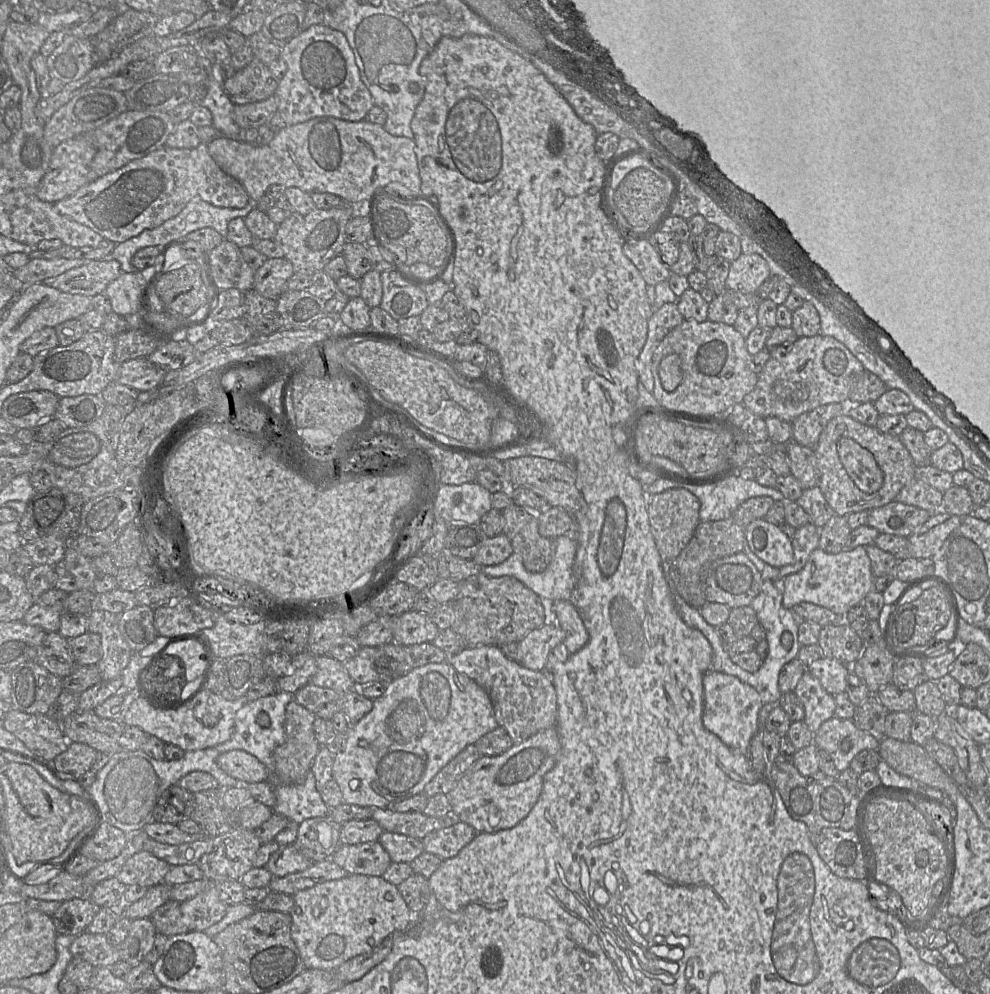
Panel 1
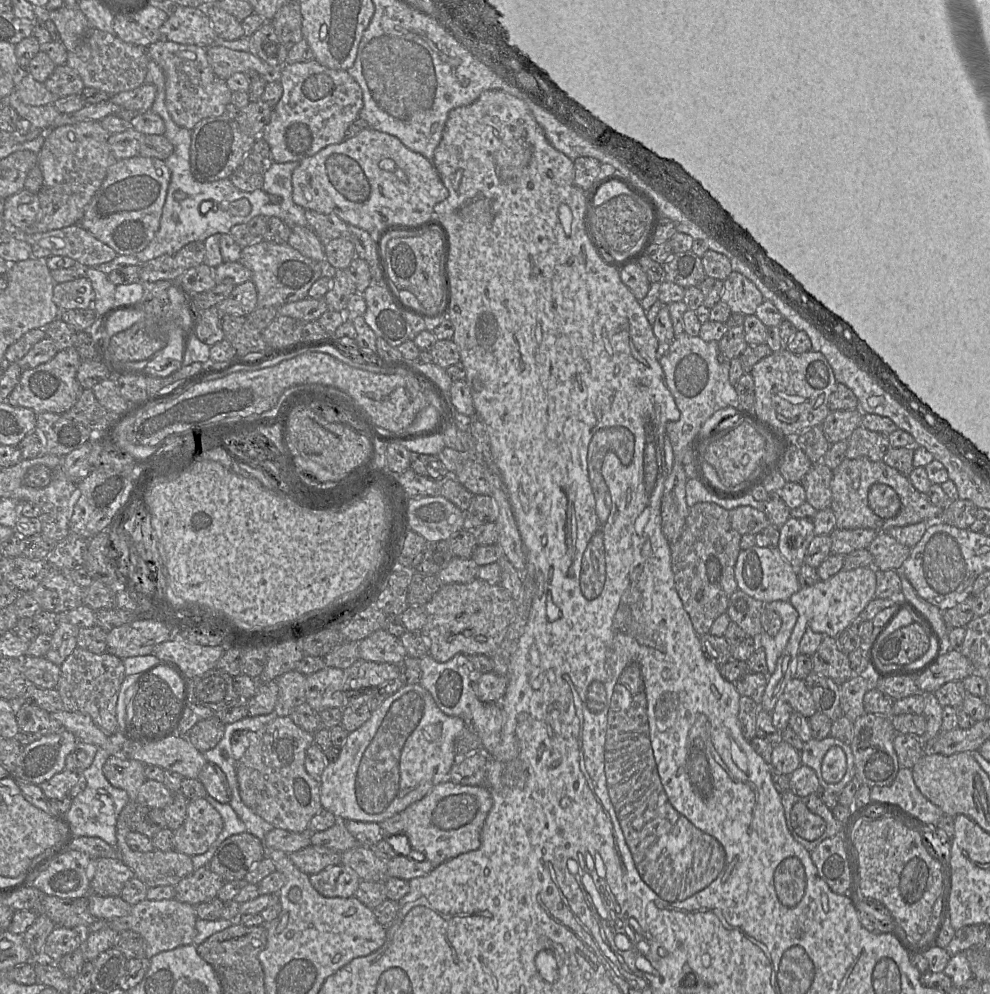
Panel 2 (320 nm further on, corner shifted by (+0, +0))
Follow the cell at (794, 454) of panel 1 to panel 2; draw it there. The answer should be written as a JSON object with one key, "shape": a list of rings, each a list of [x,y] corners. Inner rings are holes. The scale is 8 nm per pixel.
{"shape":[[[823,462],[812,463],[810,470],[800,481],[806,493],[806,501],[817,511],[830,507],[830,482],[832,470]]]}

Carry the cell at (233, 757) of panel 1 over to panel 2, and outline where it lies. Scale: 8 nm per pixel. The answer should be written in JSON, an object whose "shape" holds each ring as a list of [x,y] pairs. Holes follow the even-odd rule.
{"shape":[[[175,731],[166,738],[145,742],[139,749],[130,751],[128,756],[143,764],[151,764],[180,774],[183,778],[198,777],[207,763],[204,754],[187,739]]]}

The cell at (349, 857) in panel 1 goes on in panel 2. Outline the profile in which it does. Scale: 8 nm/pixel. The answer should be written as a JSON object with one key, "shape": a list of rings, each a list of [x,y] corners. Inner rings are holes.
{"shape":[[[336,864],[310,875],[312,886],[325,897],[349,898],[362,881],[357,873],[342,864]]]}

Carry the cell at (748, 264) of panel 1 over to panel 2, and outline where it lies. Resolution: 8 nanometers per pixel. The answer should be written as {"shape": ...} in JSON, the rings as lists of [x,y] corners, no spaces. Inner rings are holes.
{"shape":[[[732,271],[723,282],[720,301],[729,307],[732,314],[755,315],[758,306],[765,301],[755,284],[740,273]]]}

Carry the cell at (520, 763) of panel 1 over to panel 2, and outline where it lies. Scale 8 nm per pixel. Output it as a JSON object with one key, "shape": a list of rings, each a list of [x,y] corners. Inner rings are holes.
{"shape":[[[444,780],[426,796],[400,812],[405,822],[404,834],[413,850],[424,854],[435,867],[481,844],[484,821],[493,805],[489,790],[483,785],[460,785]]]}

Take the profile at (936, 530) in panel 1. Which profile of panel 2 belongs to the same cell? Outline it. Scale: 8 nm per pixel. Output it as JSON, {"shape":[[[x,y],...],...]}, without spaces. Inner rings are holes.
{"shape":[[[886,532],[878,533],[868,550],[877,570],[902,570],[903,563],[910,556],[911,548],[901,544]]]}

